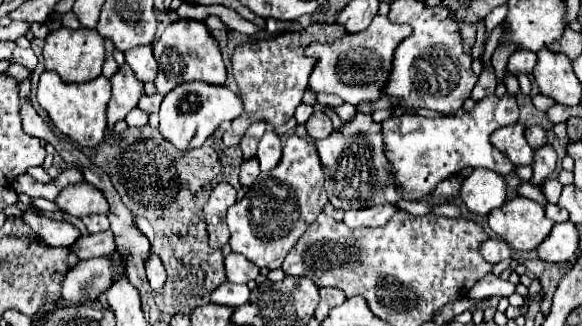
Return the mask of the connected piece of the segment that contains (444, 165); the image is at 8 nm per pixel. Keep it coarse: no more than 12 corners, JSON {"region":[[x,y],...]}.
{"region":[[513,96],[461,116],[381,122],[403,200],[463,168],[513,164],[489,136],[519,120]]}

